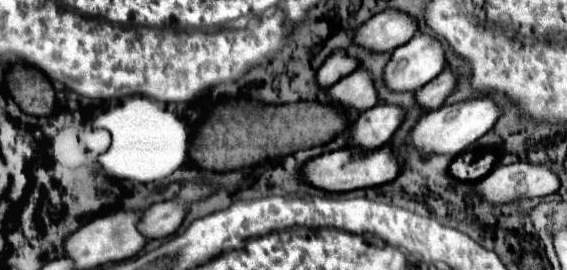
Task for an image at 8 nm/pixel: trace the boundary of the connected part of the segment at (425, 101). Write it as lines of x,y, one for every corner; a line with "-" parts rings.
442,71
436,79
432,79
430,83
426,83
422,89
414,93
416,103
426,111
434,111
442,107
444,99
452,93
454,85
456,85
456,75
450,71

